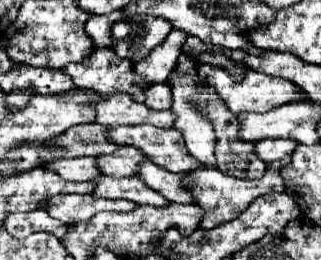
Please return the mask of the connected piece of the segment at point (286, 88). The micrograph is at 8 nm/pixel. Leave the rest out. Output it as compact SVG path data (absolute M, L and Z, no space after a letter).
M196 61L196 73L202 81L208 79L208 87L212 87L218 93L218 97L224 101L224 105L232 113L240 113L240 111L266 113L268 109L280 107L284 103L294 101L294 97L298 97L298 93L294 93L294 83L292 81L286 81L286 79L280 79L280 77L270 77L266 73L258 73L258 71L250 71L250 69L246 69L242 75L234 75L228 69Z

